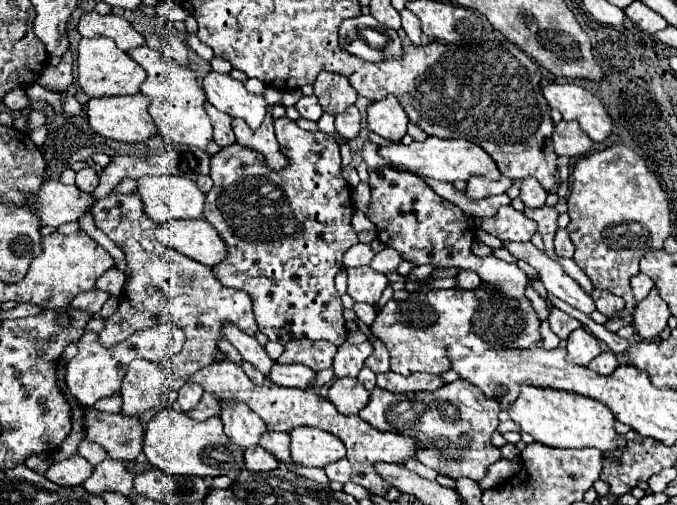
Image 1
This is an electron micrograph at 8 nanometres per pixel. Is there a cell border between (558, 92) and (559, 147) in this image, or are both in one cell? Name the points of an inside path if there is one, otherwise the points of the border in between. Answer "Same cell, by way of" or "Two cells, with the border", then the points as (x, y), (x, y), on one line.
Two cells, with the border (563, 120), (578, 122), (582, 131), (595, 143)

